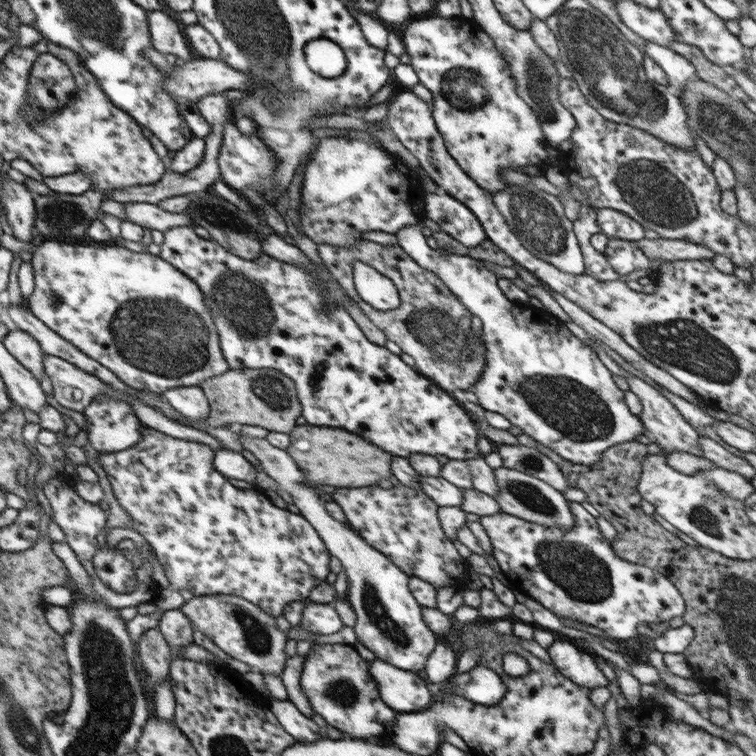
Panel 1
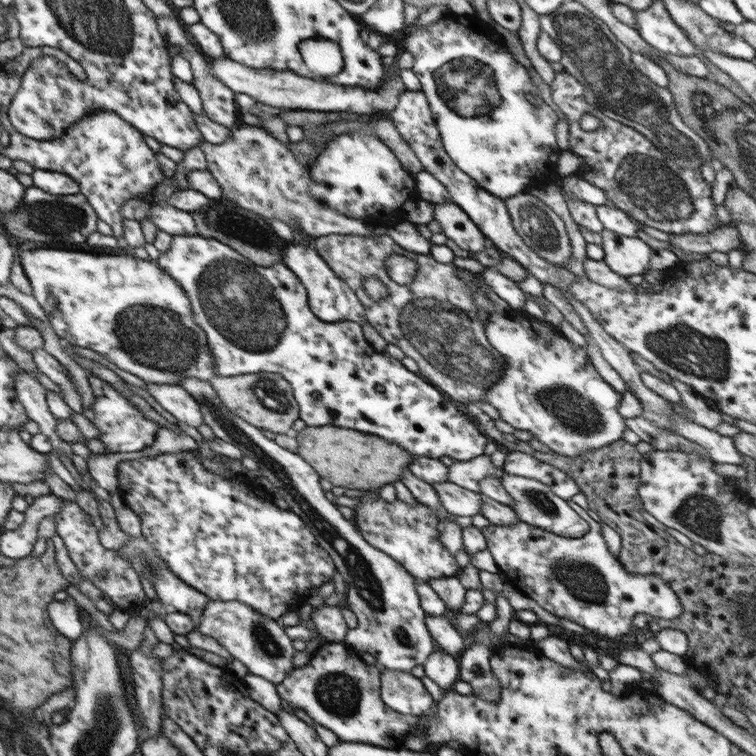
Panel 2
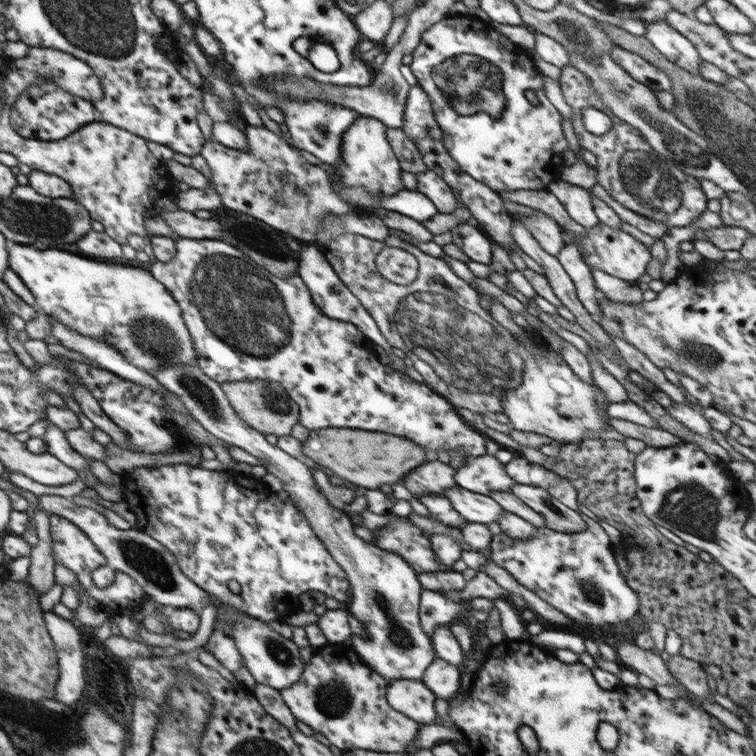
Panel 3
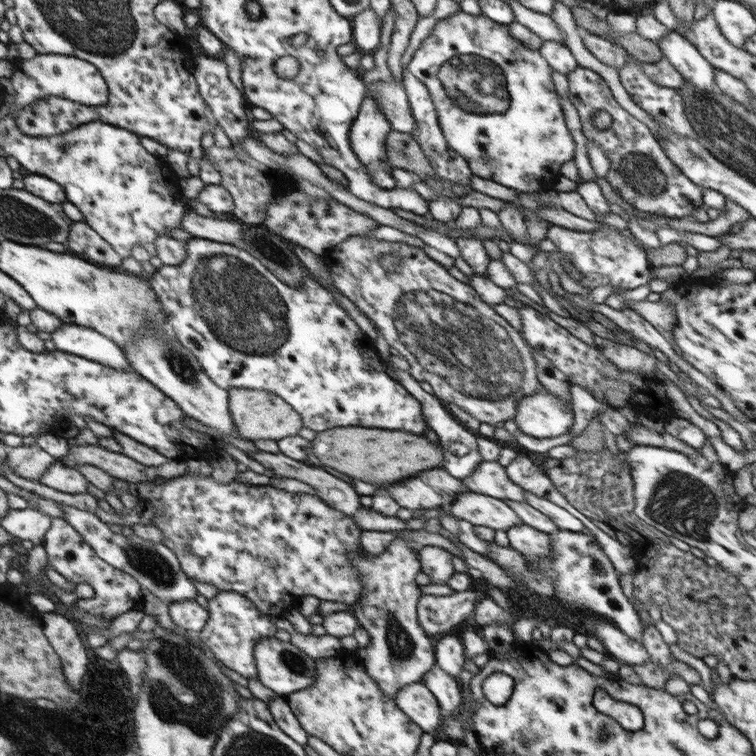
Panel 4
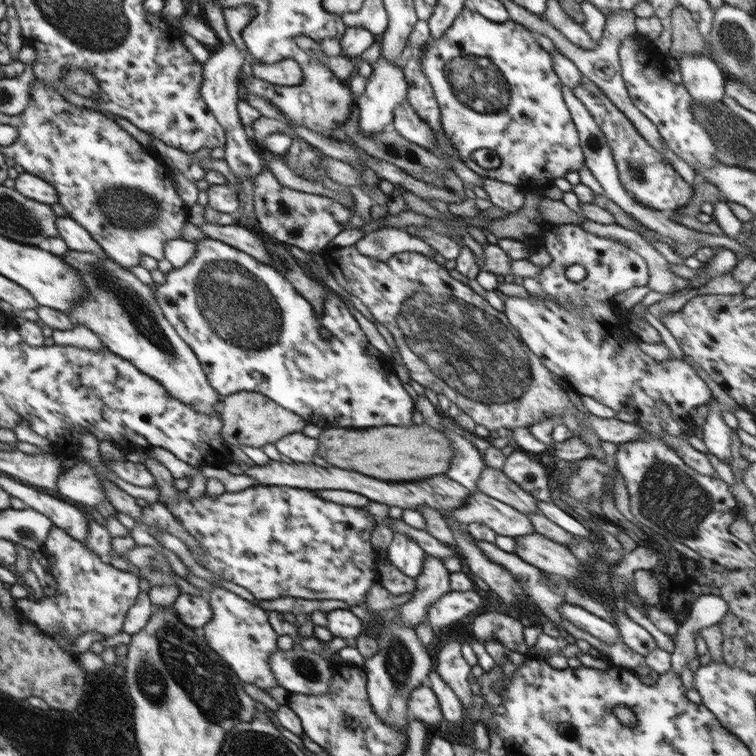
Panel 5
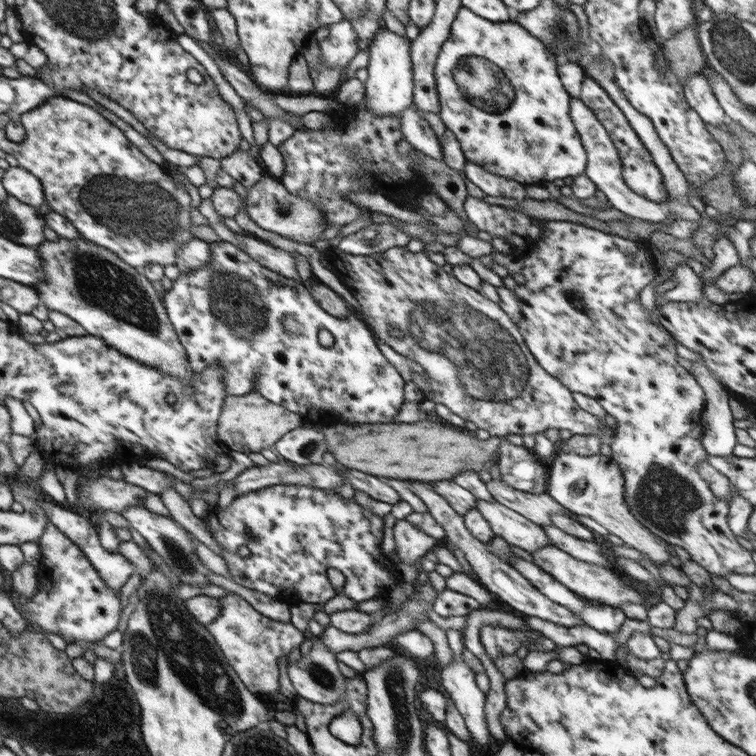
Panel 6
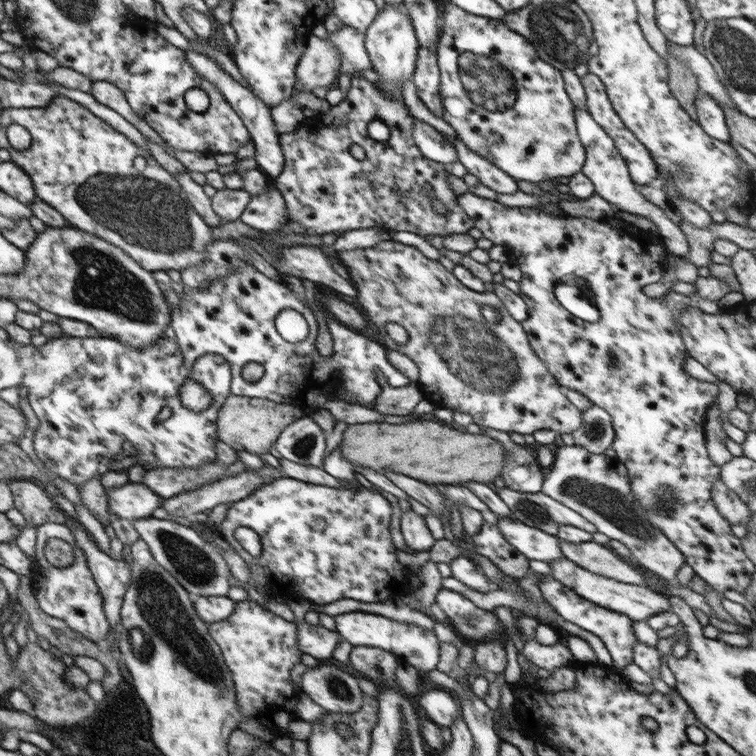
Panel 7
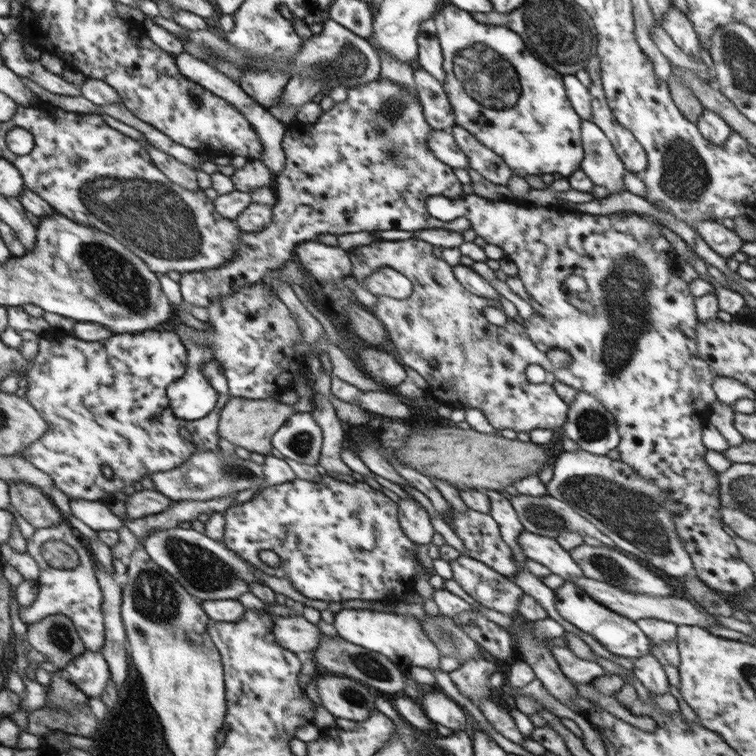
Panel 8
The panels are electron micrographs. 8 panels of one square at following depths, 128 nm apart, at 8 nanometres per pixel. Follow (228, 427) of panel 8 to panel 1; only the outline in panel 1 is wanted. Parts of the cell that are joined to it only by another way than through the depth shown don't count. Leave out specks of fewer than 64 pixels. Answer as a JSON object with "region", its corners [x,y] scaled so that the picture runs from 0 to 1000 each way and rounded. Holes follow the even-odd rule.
{"region":[[[357,487],[307,489],[302,488],[294,495],[274,500],[262,511],[271,520],[278,534],[278,548],[272,554],[275,566],[291,566],[304,562],[328,562],[347,565],[356,571],[370,571],[384,575],[386,566],[393,565],[392,554],[399,549],[399,540],[396,534],[389,505],[368,489]]]}

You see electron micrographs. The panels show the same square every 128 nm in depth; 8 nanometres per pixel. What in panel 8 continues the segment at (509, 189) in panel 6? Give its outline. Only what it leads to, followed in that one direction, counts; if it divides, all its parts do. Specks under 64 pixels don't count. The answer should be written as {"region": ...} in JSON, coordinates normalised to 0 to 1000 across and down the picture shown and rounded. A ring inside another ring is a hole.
{"region":[[[602,164],[598,172],[594,173],[599,177],[608,198],[614,200],[614,204],[619,208],[620,222],[638,230],[652,243],[668,246],[673,241],[677,231],[680,231],[680,226],[669,218],[664,208],[635,189],[627,179],[623,179],[608,165]]]}

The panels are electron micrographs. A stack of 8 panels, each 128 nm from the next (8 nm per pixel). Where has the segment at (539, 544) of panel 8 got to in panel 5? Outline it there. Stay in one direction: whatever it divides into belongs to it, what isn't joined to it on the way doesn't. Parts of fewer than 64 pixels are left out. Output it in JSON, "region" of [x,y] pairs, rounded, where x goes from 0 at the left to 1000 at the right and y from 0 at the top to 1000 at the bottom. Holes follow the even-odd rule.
{"region":[[[635,648],[623,651],[611,672],[587,673],[582,676],[582,680],[595,681],[597,685],[612,694],[622,690],[635,690],[653,701],[657,708],[679,713],[708,706],[706,696],[698,683]]]}

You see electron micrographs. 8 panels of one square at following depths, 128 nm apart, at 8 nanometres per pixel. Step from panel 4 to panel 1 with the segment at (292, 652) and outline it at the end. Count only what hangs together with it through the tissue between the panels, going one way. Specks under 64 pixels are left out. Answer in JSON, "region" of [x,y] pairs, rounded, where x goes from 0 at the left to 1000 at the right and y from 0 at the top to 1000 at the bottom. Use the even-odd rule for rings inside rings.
{"region":[[[270,786],[249,788],[237,806],[251,819],[255,829],[262,829],[265,836],[302,868],[319,873],[348,893],[370,894],[376,888],[381,870],[376,861],[380,839],[370,835],[365,819],[343,802],[307,786]]]}

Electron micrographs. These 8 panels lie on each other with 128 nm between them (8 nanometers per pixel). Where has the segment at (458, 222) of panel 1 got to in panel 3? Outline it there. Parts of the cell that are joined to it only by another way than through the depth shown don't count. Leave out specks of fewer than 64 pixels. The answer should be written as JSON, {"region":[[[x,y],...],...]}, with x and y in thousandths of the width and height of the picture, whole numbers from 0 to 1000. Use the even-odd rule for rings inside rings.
{"region":[[[624,292],[608,294],[595,304],[598,320],[622,341],[622,345],[652,351],[653,320]]]}

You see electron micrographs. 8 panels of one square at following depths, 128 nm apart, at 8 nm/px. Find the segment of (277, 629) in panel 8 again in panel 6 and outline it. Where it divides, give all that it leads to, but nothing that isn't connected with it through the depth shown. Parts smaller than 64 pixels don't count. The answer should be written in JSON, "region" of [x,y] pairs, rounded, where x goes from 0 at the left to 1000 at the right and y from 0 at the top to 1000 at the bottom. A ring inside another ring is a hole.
{"region":[[[565,767],[560,772],[554,774],[553,778],[549,778],[548,786],[550,787],[549,792],[540,792],[532,798],[530,807],[526,807],[524,812],[511,813],[500,819],[500,823],[492,825],[492,831],[481,839],[460,839],[459,836],[447,833],[442,831],[438,825],[434,831],[429,831],[426,840],[415,841],[415,849],[426,849],[439,865],[447,865],[447,862],[455,862],[455,860],[467,860],[474,862],[480,857],[492,857],[492,856],[504,856],[512,854],[517,844],[532,835],[540,835],[550,832],[550,825],[553,821],[566,817],[566,808],[574,804],[574,795],[577,795],[577,780],[571,778],[571,770]]]}

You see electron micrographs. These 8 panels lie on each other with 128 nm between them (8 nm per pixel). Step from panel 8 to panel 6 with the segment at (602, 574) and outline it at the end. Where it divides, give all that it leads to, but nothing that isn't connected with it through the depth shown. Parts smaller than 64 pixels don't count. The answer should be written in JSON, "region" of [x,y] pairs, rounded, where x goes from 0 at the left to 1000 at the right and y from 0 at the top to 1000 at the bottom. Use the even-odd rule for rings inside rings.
{"region":[[[734,694],[722,696],[718,701],[722,704],[730,721],[750,730],[754,735],[759,735],[759,738],[765,738],[770,743],[778,743],[778,746],[786,746],[803,753],[807,751],[807,745],[802,739],[803,735],[796,731],[791,718],[766,714],[765,712],[753,709]]]}

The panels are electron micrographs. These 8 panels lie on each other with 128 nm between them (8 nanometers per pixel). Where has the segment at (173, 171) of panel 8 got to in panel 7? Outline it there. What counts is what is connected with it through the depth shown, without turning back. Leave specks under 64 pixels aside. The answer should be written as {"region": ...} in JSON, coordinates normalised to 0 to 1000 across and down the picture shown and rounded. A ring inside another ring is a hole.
{"region":[[[245,224],[242,228],[230,230],[230,235],[243,257],[249,259],[250,269],[254,270],[254,274],[259,276],[259,280],[270,288],[275,298],[288,300],[294,294],[298,294],[280,278],[279,262],[270,255],[269,247],[254,237],[251,226]]]}

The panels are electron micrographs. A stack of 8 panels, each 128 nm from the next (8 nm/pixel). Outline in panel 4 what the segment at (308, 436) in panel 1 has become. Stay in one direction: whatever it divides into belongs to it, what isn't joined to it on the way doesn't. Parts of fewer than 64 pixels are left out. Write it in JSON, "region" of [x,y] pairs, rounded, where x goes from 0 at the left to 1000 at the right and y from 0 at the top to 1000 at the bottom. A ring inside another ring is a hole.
{"region":[[[476,565],[431,569],[418,574],[413,587],[413,595],[426,608],[426,614],[492,640],[516,640],[532,632],[542,632],[558,622],[586,618],[587,614],[587,598],[582,590],[571,587],[561,577],[532,569],[481,569]]]}

